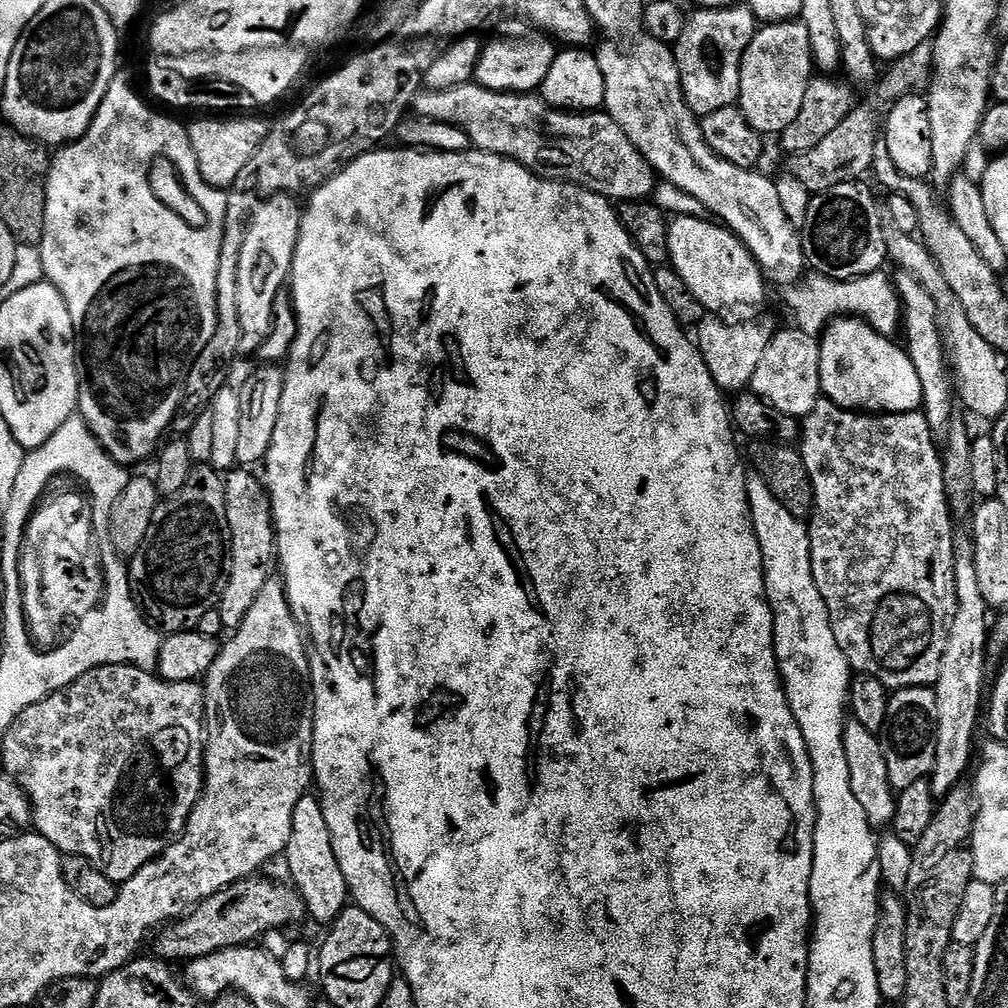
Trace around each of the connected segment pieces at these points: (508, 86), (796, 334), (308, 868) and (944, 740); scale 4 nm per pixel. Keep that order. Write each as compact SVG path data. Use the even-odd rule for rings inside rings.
M520 20L502 21L496 28L496 40L485 43L480 49L474 80L486 90L535 93L546 78L546 70L554 66L557 45L545 33L533 28L531 23Z
M795 326L781 327L772 337L770 346L766 346L766 354L762 354L762 359L758 361L758 370L754 370L750 391L774 406L774 410L782 410L782 414L797 418L810 415L822 398L819 339L804 334Z
M305 794L298 806L294 806L290 842L284 847L282 856L288 859L291 883L300 891L307 915L323 926L332 925L349 907L350 893L346 878L342 878L342 866L338 866L338 858L334 858L334 842L330 838L330 826L326 826L326 814L315 795Z
M964 550L957 555L956 558L956 613L954 614L954 622L950 626L950 634L946 638L946 650L942 654L942 666L940 667L940 677L938 682L934 685L936 689L936 697L938 698L938 726L936 733L938 734L938 746L936 747L936 757L934 758L934 766L932 767L932 792L937 798L943 798L961 783L960 780L964 776L964 771L968 768L968 763L974 760L974 748L972 752L972 739L976 736L976 723L981 723L982 720L982 705L986 700L986 680L984 684L984 672L986 673L986 661L988 659L988 630L990 627L990 609L988 603L982 598L982 590L978 587L978 570L974 570L974 562L972 561L971 551Z

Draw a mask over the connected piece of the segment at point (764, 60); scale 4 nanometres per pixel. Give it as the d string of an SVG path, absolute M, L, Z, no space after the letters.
M787 20L781 24L765 24L754 34L750 46L746 46L746 54L742 58L742 70L740 71L740 99L738 106L754 126L754 130L765 138L779 137L781 132L798 118L802 110L802 102L806 95L806 86L810 86L814 75L812 62L812 47L810 46L810 33L806 31L803 22Z

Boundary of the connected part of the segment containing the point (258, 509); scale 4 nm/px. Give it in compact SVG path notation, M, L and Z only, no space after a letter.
M237 466L224 476L224 489L226 490L226 522L230 526L230 554L228 555L228 581L226 590L222 590L219 602L222 622L225 629L235 630L250 614L250 606L254 606L254 598L262 594L262 586L273 579L274 565L277 563L276 554L276 525L272 522L272 499L268 497L265 481L255 476L255 471L244 466Z

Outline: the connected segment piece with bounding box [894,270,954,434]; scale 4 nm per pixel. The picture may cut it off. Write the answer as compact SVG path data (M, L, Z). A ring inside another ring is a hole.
M897 271L894 276L896 295L902 305L902 336L908 339L906 351L910 362L914 362L914 370L918 370L918 382L922 382L924 399L922 411L930 422L933 433L940 434L953 423L952 396L954 400L954 380L950 375L950 362L946 357L943 338L938 326L938 310L934 300L926 292L922 283L908 272Z

